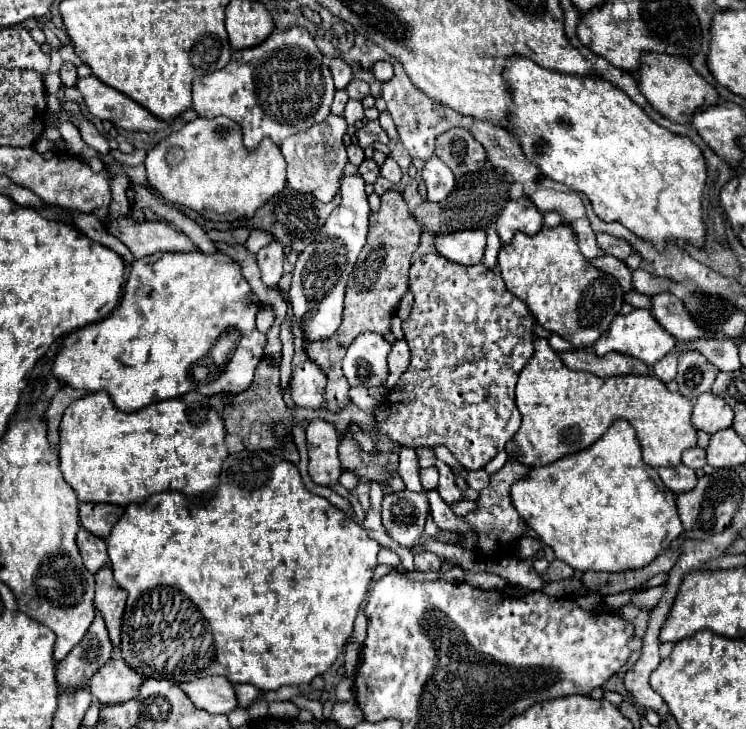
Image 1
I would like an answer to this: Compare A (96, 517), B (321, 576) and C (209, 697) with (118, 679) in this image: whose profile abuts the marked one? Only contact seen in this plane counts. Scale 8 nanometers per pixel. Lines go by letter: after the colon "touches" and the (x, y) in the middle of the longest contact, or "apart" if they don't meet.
A: apart
B: touches (130, 665)
C: apart

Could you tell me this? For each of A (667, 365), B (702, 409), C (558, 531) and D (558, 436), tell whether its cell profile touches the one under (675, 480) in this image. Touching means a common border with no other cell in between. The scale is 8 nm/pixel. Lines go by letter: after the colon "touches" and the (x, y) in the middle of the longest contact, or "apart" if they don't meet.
A: apart
B: apart
C: touches (664, 483)
D: touches (668, 466)

